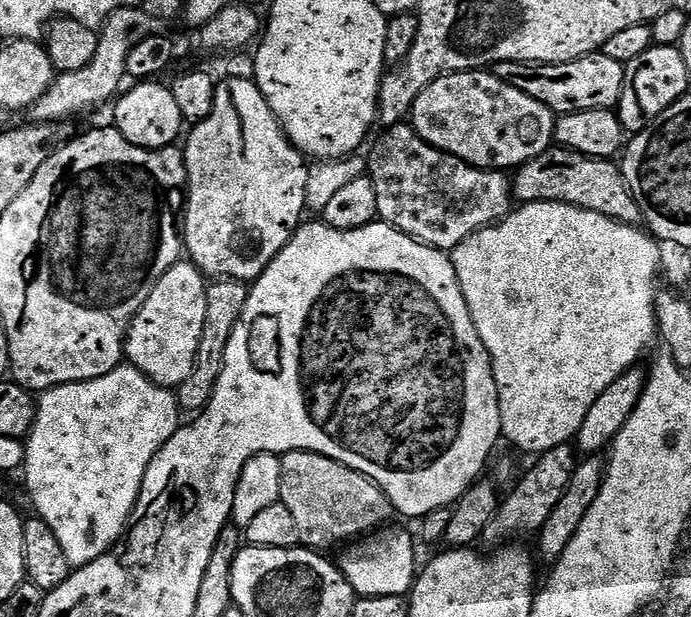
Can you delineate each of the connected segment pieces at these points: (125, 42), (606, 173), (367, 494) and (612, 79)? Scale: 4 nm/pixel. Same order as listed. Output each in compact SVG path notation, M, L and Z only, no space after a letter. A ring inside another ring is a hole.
M143 7L119 8L102 26L94 62L90 62L90 66L82 66L82 70L77 72L59 73L50 90L37 104L32 105L31 119L38 124L72 122L75 121L75 116L84 116L87 112L102 107L108 99L111 101L121 91L120 83L126 80L126 58L130 58L130 50L134 50L134 46L138 46L142 38L161 35L165 28L165 21L150 18Z
M553 146L515 169L511 181L513 197L520 204L569 204L582 210L594 210L594 214L606 214L606 218L633 226L639 225L644 219L638 198L634 198L626 182L623 167L612 158L603 160L597 156L578 154L569 148Z
M285 452L280 456L282 490L280 503L290 510L300 535L300 544L313 550L328 550L335 544L363 538L387 525L394 516L386 493L368 476L342 462L317 452Z
M603 54L584 56L581 60L571 60L561 64L527 64L526 62L502 62L495 65L494 74L502 82L522 90L522 94L530 94L538 102L542 102L553 114L581 112L582 110L615 109L622 98L624 89L625 65L614 62L614 58Z

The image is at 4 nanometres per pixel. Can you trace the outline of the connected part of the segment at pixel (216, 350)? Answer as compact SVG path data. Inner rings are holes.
M216 278L208 284L208 293L206 294L206 330L202 330L202 342L198 346L198 358L190 378L186 378L186 382L180 385L178 389L180 406L185 413L199 414L212 401L214 386L220 377L220 368L224 365L226 348L230 346L234 330L242 318L242 310L246 310L249 291L249 285L242 280Z

